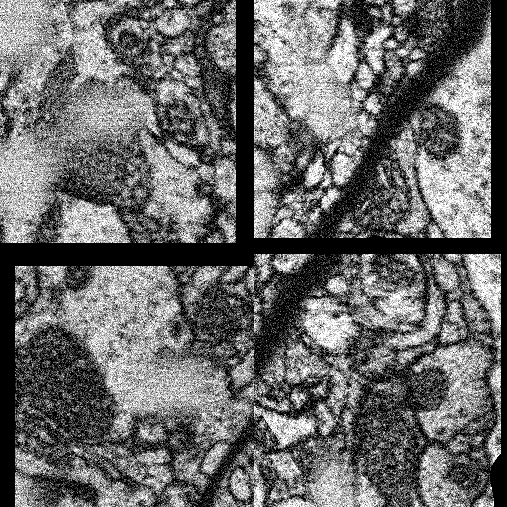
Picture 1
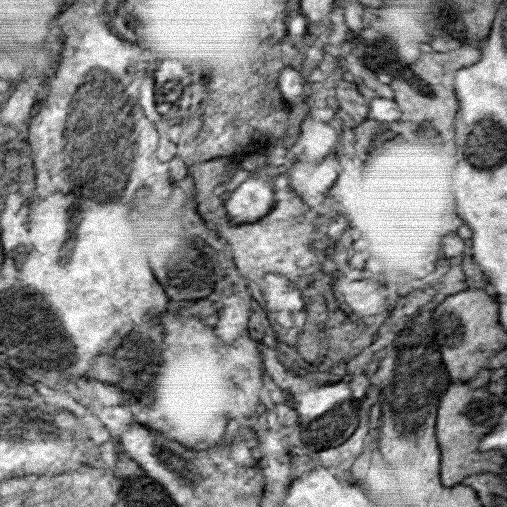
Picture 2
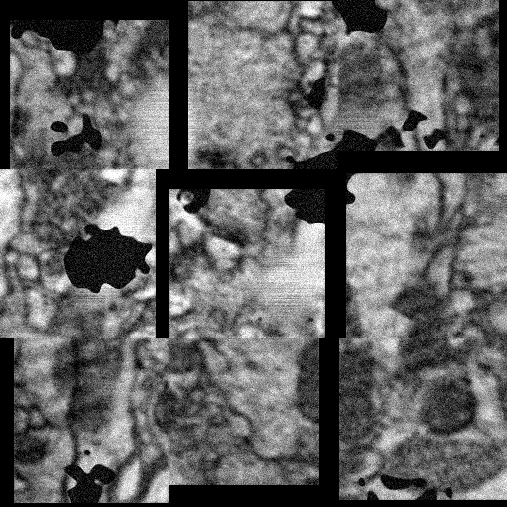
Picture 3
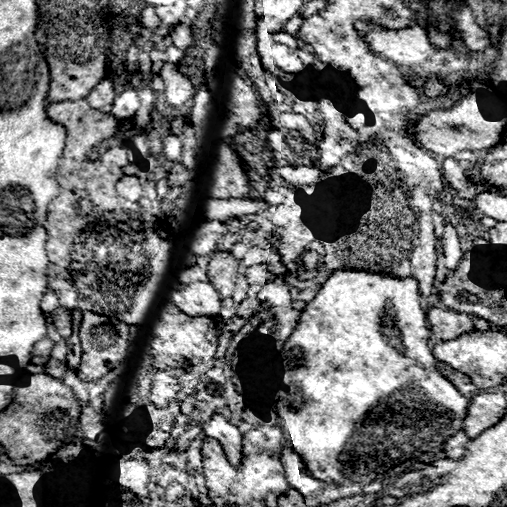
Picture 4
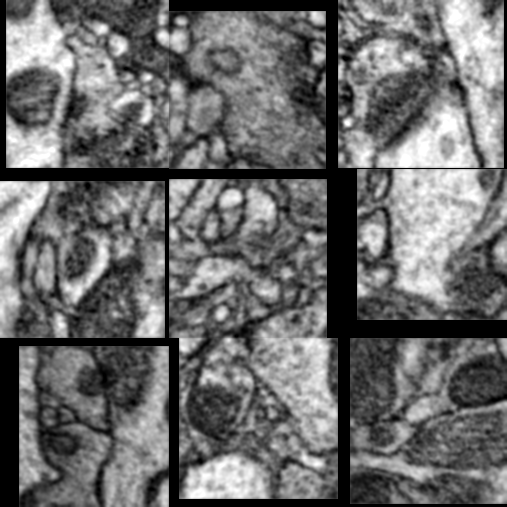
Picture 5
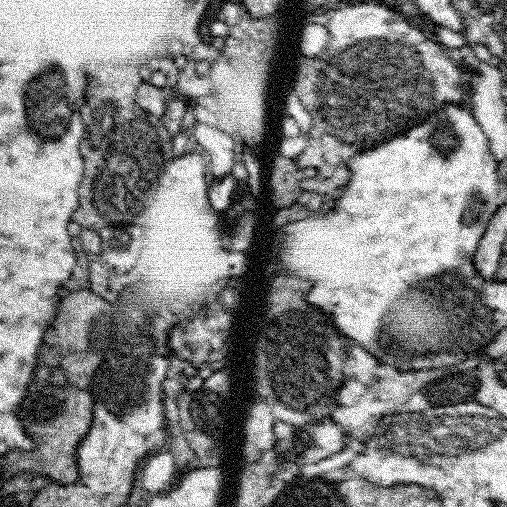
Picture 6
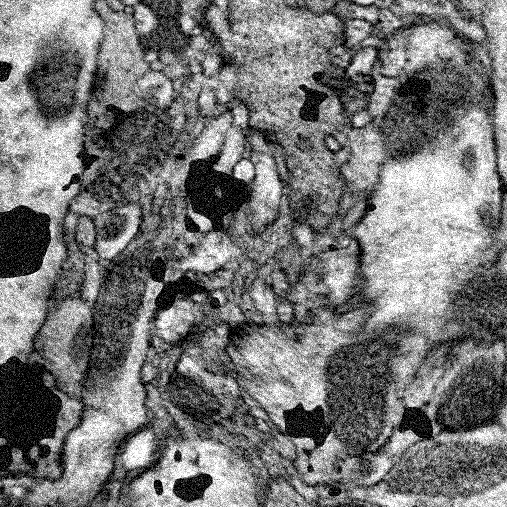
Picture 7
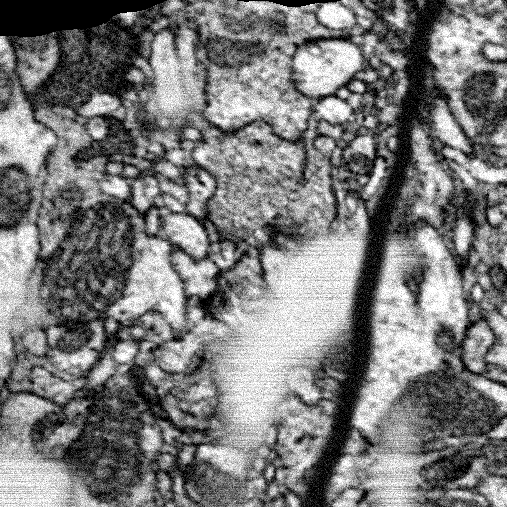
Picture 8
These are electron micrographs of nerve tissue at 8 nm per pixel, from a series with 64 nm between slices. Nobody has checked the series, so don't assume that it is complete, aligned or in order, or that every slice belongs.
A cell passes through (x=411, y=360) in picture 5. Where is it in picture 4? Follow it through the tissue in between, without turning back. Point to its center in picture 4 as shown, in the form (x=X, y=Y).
(x=255, y=489)

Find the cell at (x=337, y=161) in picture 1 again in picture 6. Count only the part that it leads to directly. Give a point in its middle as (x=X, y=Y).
(x=222, y=148)

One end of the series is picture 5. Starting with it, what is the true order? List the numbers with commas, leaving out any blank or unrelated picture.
5, 7, 3, 6, 8, 2, 1, 4

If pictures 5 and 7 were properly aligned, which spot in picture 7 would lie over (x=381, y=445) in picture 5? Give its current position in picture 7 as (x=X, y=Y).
(x=367, y=476)

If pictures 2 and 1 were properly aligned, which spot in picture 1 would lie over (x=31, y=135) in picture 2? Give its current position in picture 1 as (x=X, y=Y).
(x=5, y=105)

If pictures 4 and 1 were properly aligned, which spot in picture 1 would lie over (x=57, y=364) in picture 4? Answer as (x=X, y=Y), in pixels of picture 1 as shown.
(x=458, y=323)

